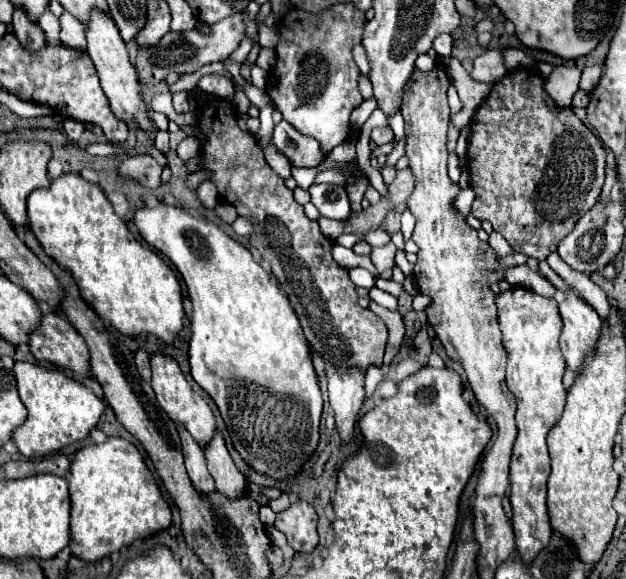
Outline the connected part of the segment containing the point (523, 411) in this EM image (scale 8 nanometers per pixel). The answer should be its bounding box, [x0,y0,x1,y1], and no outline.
[497,288,567,560]

